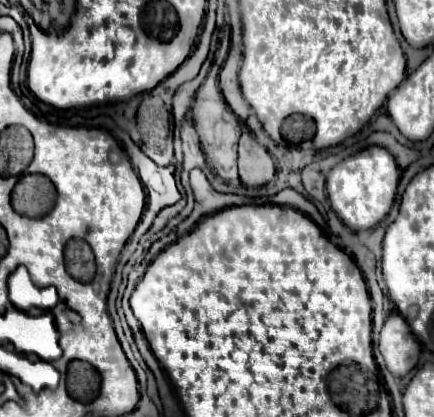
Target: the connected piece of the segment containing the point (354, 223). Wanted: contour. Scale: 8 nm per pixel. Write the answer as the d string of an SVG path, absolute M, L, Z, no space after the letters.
M368 146L366 150L344 158L330 170L330 176L326 180L326 192L332 210L340 216L340 220L348 228L352 228L354 232L370 230L378 226L390 212L398 180L400 180L400 168L394 156L384 146Z

